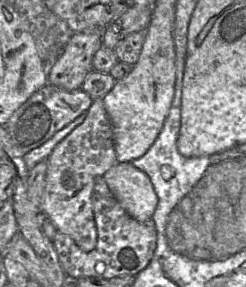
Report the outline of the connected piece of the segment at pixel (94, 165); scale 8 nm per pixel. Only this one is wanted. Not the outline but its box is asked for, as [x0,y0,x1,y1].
[41,99,117,251]

